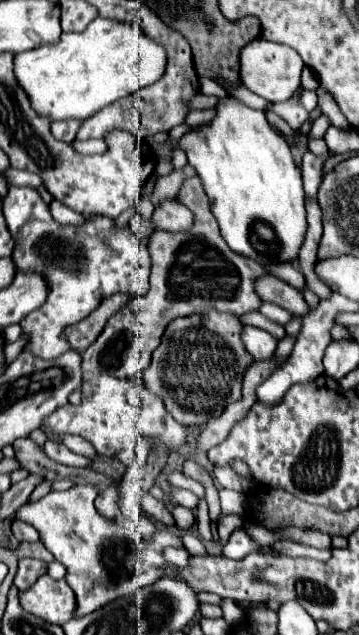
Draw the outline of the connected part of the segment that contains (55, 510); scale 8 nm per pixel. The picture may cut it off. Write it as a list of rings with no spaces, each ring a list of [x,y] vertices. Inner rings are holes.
[[[77,484],[63,492],[51,490],[37,502],[21,506],[17,512],[19,520],[33,524],[41,532],[41,542],[55,556],[55,560],[65,564],[65,580],[69,582],[77,600],[75,616],[95,612],[107,602],[133,594],[137,588],[159,580],[167,564],[161,550],[165,546],[181,544],[181,538],[167,530],[157,532],[151,542],[145,542],[137,532],[127,532],[113,520],[99,516],[93,506],[99,490],[101,488],[97,484]]]

